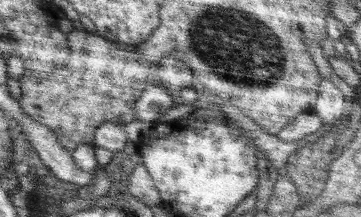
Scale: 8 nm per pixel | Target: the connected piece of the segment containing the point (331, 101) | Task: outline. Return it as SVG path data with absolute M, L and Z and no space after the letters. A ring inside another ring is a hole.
M322 78L318 87L318 99L313 112L318 115L327 128L345 115L345 97L343 92L330 81Z

